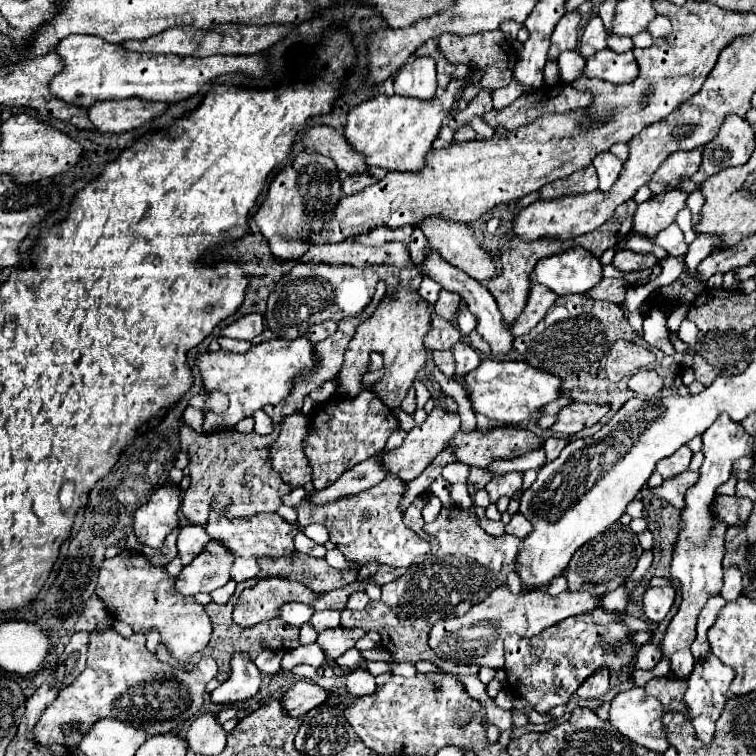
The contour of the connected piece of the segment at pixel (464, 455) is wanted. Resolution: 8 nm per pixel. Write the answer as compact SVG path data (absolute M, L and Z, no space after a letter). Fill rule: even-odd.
M500 427L492 433L460 431L450 445L456 447L458 461L476 467L488 467L494 461L514 459L528 451L540 449L544 445L544 439L528 429Z

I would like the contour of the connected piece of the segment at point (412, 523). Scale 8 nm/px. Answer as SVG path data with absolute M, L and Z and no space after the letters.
M416 497L414 501L412 501L412 505L406 509L406 513L404 513L404 523L408 523L408 527L410 529L414 529L419 536L423 536L425 539L430 539L430 535L428 535L423 529L423 517L420 515L420 511L422 511L422 497Z

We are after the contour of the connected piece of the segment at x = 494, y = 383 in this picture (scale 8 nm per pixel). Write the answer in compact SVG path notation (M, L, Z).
M484 357L474 373L466 377L466 391L474 409L490 419L500 419L504 423L522 423L528 419L538 421L542 417L542 407L556 401L562 395L562 379L528 365L526 361L498 361L494 357Z

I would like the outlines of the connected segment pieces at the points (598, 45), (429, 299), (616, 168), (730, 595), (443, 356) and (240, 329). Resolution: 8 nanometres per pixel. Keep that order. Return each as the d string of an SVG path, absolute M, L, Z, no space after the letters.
M592 17L590 23L584 29L584 35L580 39L580 55L584 59L590 59L594 53L602 51L606 47L606 29L600 17Z
M424 277L424 279L422 279L422 285L420 285L420 289L418 289L420 297L422 297L430 307L434 307L434 303L438 301L440 291L442 291L442 287L440 287L436 281L430 281L430 277Z
M606 151L606 153L598 153L594 157L592 165L596 167L596 173L600 179L600 189L610 191L610 187L616 183L618 175L622 171L622 161L618 157L614 157L610 151Z
M726 569L722 597L726 601L736 601L740 595L742 595L742 573L738 573L736 569Z
M432 351L432 357L444 375L448 375L448 377L454 375L454 357L450 351Z
M250 313L240 317L238 321L234 321L232 325L222 329L224 337L232 337L232 339L244 339L244 341L252 341L256 335L260 335L264 331L264 319L260 313Z

